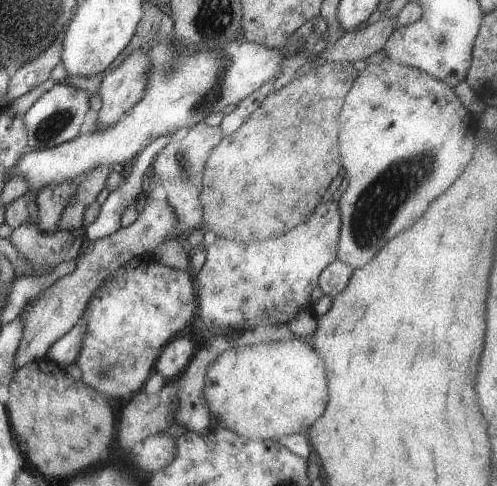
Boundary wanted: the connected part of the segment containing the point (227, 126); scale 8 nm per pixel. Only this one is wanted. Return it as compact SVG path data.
M276 77L264 82L261 88L257 89L255 93L246 97L241 103L238 103L233 112L224 116L219 126L224 136L236 132L249 119L249 116L262 106L265 98L274 89L273 84L275 80L277 80Z

